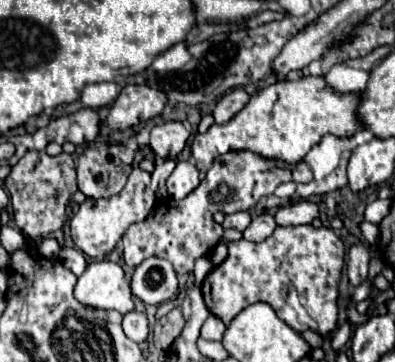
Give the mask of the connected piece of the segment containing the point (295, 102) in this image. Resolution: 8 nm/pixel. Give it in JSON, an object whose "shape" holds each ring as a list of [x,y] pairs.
{"shape":[[[302,77],[298,81],[276,81],[254,95],[226,125],[214,123],[206,133],[196,133],[192,143],[192,157],[202,175],[206,175],[212,159],[238,149],[250,149],[268,159],[282,159],[286,163],[302,161],[308,149],[320,141],[324,133],[362,129],[356,113],[360,93],[338,93],[324,77]]]}

